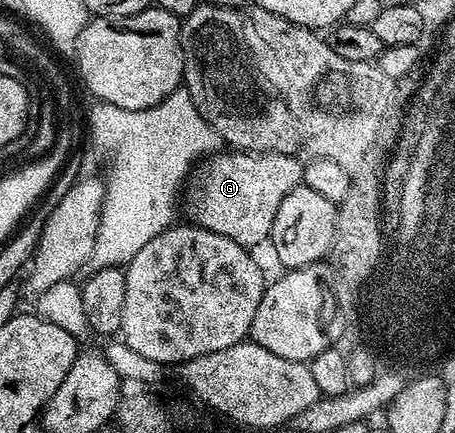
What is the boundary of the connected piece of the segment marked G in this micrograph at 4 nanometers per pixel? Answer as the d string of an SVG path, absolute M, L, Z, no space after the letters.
M225 149L220 153L209 155L196 168L195 173L191 179L191 186L188 188L188 191L190 190L189 215L193 218L190 220L198 227L207 229L211 233L219 233L223 237L231 237L231 241L250 249L257 249L261 242L264 244L268 240L271 229L275 225L275 213L279 213L279 205L283 197L287 197L291 189L302 186L303 183L302 160L270 151L254 153Z

